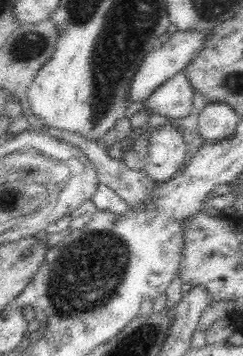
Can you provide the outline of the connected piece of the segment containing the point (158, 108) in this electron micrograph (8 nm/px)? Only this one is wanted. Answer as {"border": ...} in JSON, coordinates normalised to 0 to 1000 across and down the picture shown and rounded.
{"border":[[[864,84],[868,96],[844,101],[844,118],[794,149],[778,174],[733,197],[695,225],[671,230],[613,275],[593,284],[588,312],[621,320],[658,320],[663,326],[720,331],[757,331],[782,320],[794,306],[794,242],[770,222],[770,185],[786,171],[868,121],[881,84]]]}

